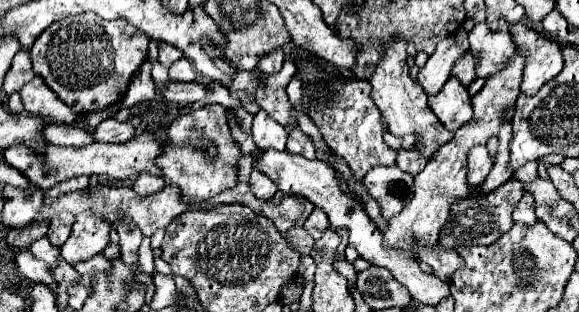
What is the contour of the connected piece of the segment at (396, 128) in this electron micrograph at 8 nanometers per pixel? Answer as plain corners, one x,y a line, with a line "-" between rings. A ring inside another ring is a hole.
393,36
393,40
383,48
383,56
373,68
373,74
369,76
369,84
373,86
371,98
375,106
379,108
387,130
395,136
405,134
421,134
419,140
419,154
425,158
431,158
443,144
447,144
453,138
453,132
443,128
443,124
437,120
433,110
427,104
427,94
421,90
421,86
409,76
407,66
407,42
401,36

